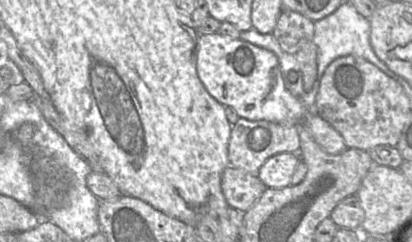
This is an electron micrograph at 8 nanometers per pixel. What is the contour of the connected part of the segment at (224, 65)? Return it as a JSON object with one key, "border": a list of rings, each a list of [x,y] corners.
{"border":[[[219,33],[199,36],[197,75],[207,92],[223,106],[235,110],[240,118],[278,124],[304,125],[316,143],[328,154],[347,149],[343,137],[315,111],[310,111],[285,87],[277,56],[264,48]]]}

